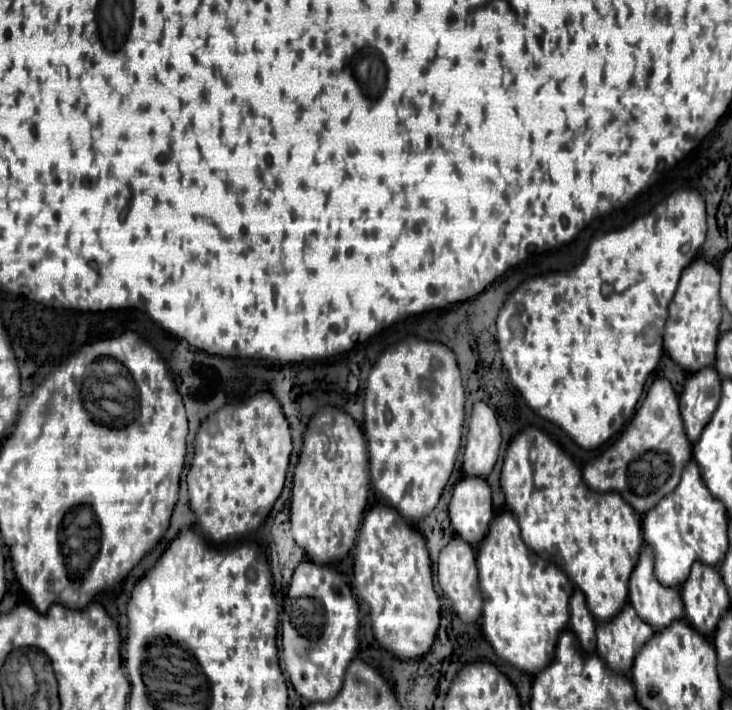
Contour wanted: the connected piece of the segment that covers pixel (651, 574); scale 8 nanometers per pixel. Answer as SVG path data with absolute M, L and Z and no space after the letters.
M643 541L643 545L639 549L637 565L631 571L631 579L629 579L629 603L633 603L637 615L641 619L645 619L649 625L653 625L653 629L663 629L663 627L671 625L673 621L683 619L681 591L677 587L667 587L667 585L659 583L659 579L655 577L655 551L653 551L653 547L647 541Z

